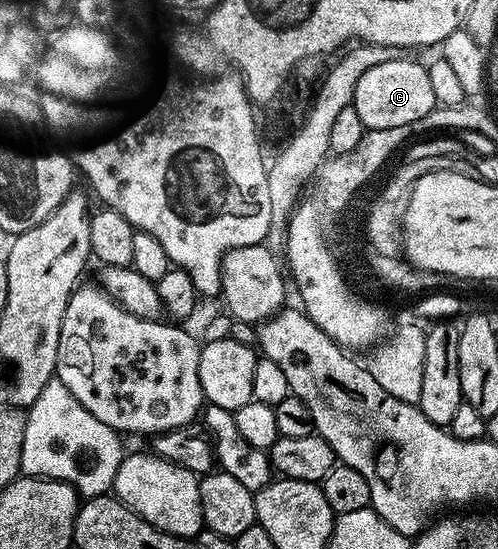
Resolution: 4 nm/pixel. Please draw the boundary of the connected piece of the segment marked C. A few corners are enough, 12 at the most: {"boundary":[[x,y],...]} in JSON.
{"boundary":[[385,57],[351,106],[368,130],[402,128],[437,107],[427,65]]}

